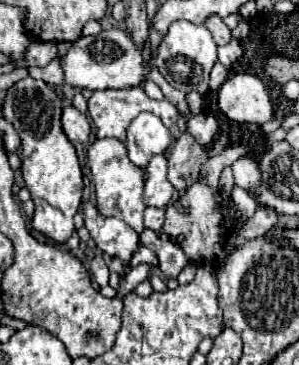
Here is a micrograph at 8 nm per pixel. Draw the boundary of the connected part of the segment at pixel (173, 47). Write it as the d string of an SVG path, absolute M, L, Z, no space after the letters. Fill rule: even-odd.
M175 21L169 29L169 33L163 37L161 45L159 45L159 53L155 59L159 71L163 73L163 77L177 89L181 91L189 91L189 89L199 89L199 91L207 91L207 79L211 73L211 67L217 63L217 45L213 41L211 31L205 25L193 25L189 21ZM177 55L183 55L191 61L195 61L197 65L201 65L203 69L203 81L199 85L191 85L191 83L181 83L175 81L169 73L169 61L173 61Z

